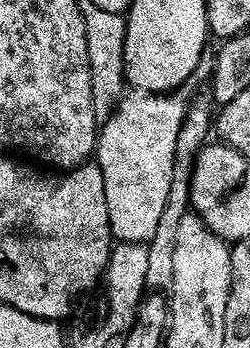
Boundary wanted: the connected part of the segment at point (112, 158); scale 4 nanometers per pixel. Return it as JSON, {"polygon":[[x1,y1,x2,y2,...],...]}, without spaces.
{"polygon":[[202,62,195,70,195,74,191,74,188,82,175,92,126,95,118,104,113,117,104,121,97,138,95,163,103,170,103,182,107,186,107,210,111,218,114,237,120,243,148,245,149,241,155,238,159,218,167,206,167,194,171,194,171,178,175,170,179,130,183,130,183,122,187,118,189,105,202,91,201,84,208,85,212,74,212,63]]}

